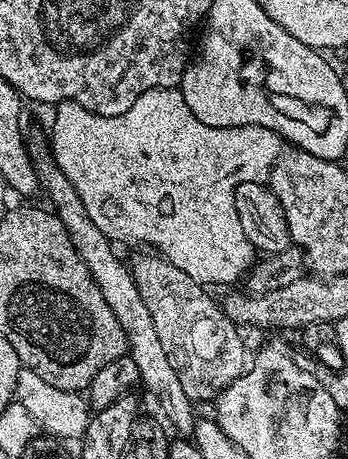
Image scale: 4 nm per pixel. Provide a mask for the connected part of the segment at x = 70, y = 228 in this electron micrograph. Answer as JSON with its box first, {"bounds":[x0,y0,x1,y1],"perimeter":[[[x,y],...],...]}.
{"bounds":[30,141,197,435],"perimeter":[[[32,141],[30,148],[42,193],[44,195],[47,193],[47,198],[51,201],[50,209],[61,220],[61,224],[65,224],[65,232],[69,232],[69,240],[73,240],[73,248],[77,248],[81,260],[85,260],[85,268],[89,268],[97,288],[101,288],[101,296],[105,296],[105,304],[113,308],[113,316],[117,316],[117,324],[121,324],[127,337],[129,357],[133,360],[133,364],[137,364],[140,383],[144,387],[147,385],[151,390],[159,390],[159,406],[163,409],[164,416],[183,433],[180,435],[190,435],[197,421],[196,407],[189,400],[189,396],[185,396],[185,391],[181,388],[181,380],[177,380],[177,372],[173,372],[173,364],[169,364],[169,356],[161,340],[157,340],[157,328],[153,328],[153,316],[149,316],[149,308],[145,308],[145,300],[137,288],[135,277],[131,275],[130,265],[126,261],[123,263],[115,255],[116,247],[111,239],[105,236],[105,232],[101,232],[101,228],[97,228],[97,224],[93,224],[89,212],[85,210],[85,204],[81,202],[81,196],[77,196],[77,188],[73,188],[69,176],[65,176],[65,172],[61,172],[61,168],[55,163],[50,145],[43,143],[42,146],[41,143]]]}

